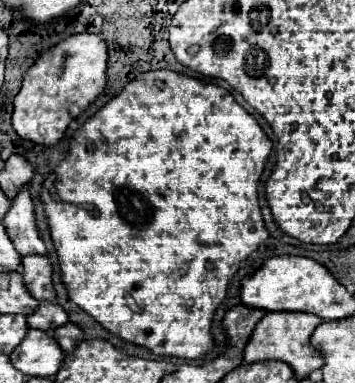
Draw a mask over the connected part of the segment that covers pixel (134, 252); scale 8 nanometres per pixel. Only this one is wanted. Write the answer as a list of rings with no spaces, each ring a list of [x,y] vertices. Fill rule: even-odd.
[[[169,69],[141,73],[129,85],[125,85],[125,89],[117,97],[113,97],[101,111],[97,111],[91,119],[87,119],[87,123],[75,133],[65,161],[43,183],[41,199],[45,203],[49,229],[59,255],[63,283],[67,285],[69,297],[83,311],[95,317],[107,331],[119,335],[129,343],[143,345],[157,355],[203,359],[215,345],[215,339],[211,333],[213,313],[225,299],[229,281],[239,271],[241,261],[249,257],[253,251],[257,251],[257,247],[269,237],[269,231],[261,215],[257,191],[259,191],[259,179],[265,171],[265,163],[269,159],[271,149],[273,149],[273,143],[265,135],[261,125],[233,99],[233,95],[227,89]],[[183,265],[189,267],[185,273],[183,273]]]

